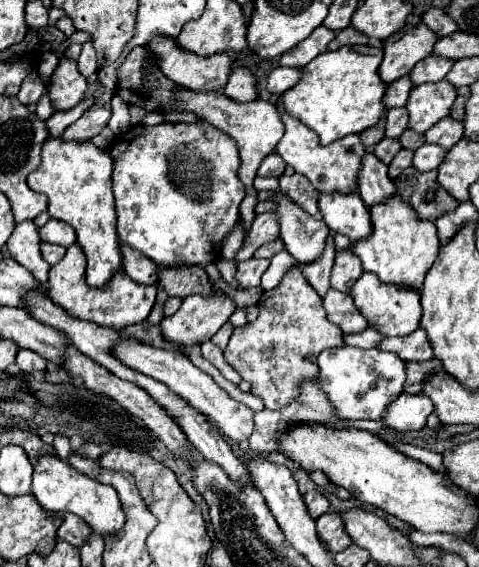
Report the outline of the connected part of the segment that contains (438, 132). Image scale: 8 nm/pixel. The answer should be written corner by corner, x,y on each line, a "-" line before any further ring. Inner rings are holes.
443,118
435,128
425,132
427,142
435,142
445,150
451,150
453,144
457,144
463,138
463,124
453,118

